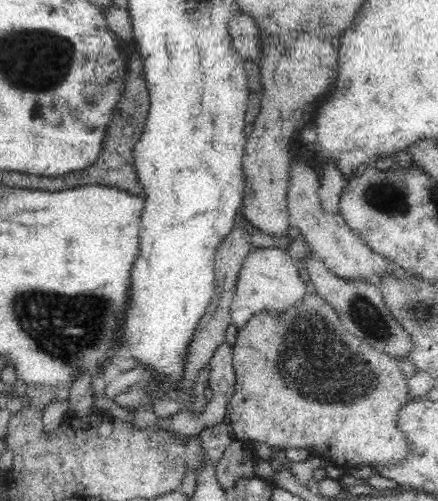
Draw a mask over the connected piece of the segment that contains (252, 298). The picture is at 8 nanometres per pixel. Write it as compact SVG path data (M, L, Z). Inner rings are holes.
M277 247L253 248L242 265L237 292L230 307L233 323L242 328L258 313L283 313L300 304L310 291L306 276L287 251Z

